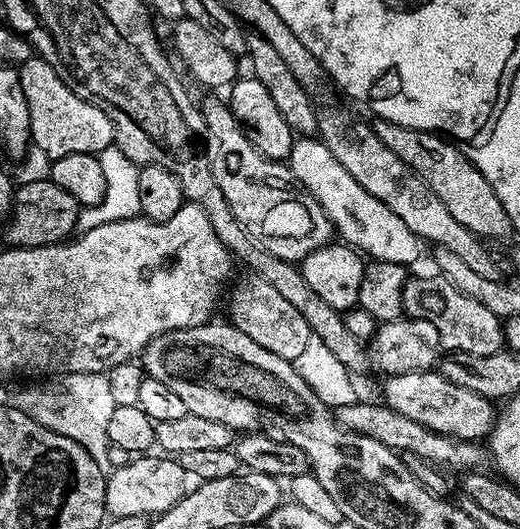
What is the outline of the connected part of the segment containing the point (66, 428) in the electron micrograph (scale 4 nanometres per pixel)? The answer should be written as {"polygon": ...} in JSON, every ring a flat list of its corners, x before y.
{"polygon":[[73,373,66,375,62,382,61,388,47,388,29,393,23,403,24,407,31,418,37,420,43,427,81,444,98,466,108,467,109,421,116,406,113,404,113,396,110,395,107,375]]}

